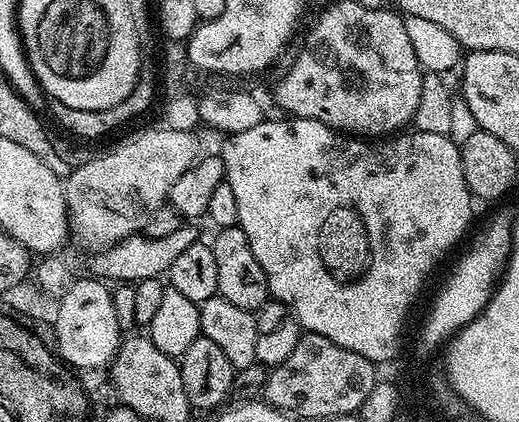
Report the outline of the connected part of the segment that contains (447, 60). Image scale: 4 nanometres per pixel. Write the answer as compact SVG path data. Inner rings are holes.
M406 17L406 29L409 42L413 45L413 52L417 54L418 62L424 73L421 78L421 99L417 101L417 110L412 120L414 129L423 133L441 133L450 135L458 145L469 140L470 135L479 130L476 118L462 97L451 97L451 88L435 72L445 72L455 69L461 60L461 49L456 39L441 26L433 22L426 22L425 18ZM431 71L431 72L430 72Z

